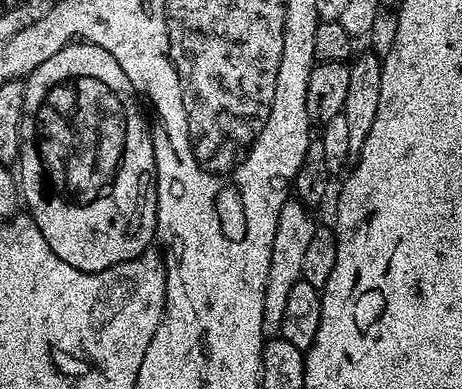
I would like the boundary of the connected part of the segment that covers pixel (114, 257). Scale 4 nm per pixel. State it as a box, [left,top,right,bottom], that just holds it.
[18,42,156,272]

